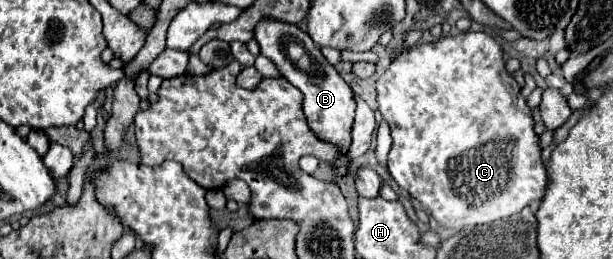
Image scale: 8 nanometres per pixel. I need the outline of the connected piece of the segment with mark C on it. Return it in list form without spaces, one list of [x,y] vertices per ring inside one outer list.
[[[466,31],[456,37],[444,37],[438,39],[436,43],[428,45],[414,45],[408,53],[400,55],[394,59],[384,75],[378,79],[378,105],[382,117],[390,123],[392,131],[392,149],[388,153],[388,171],[402,187],[408,191],[414,199],[418,199],[424,209],[442,225],[442,227],[454,227],[454,229],[464,229],[470,225],[484,225],[492,223],[510,215],[520,213],[526,205],[532,201],[538,201],[546,193],[548,185],[548,171],[540,159],[540,147],[538,147],[538,137],[534,133],[534,121],[532,121],[532,111],[526,105],[526,101],[520,97],[520,87],[516,85],[514,77],[510,77],[504,69],[504,57],[502,57],[502,47],[486,33],[480,31]]]

